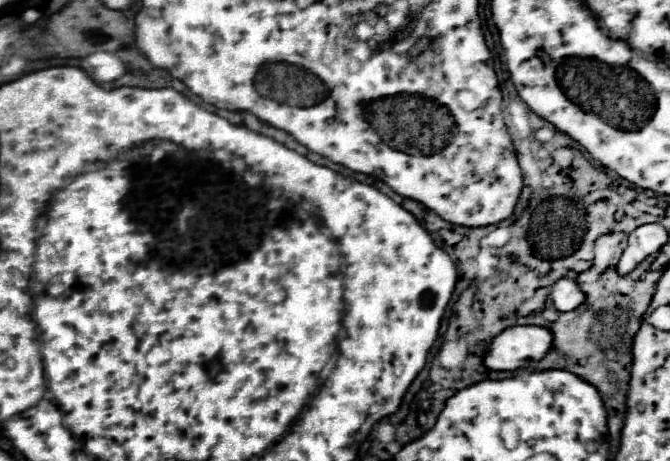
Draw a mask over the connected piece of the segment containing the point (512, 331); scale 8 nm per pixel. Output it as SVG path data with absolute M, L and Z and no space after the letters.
M514 326L514 328L506 328L502 334L498 334L488 344L484 364L490 370L516 370L516 368L524 368L532 360L534 362L542 360L542 356L546 356L546 352L550 350L552 340L554 340L552 330L542 328L542 326Z

